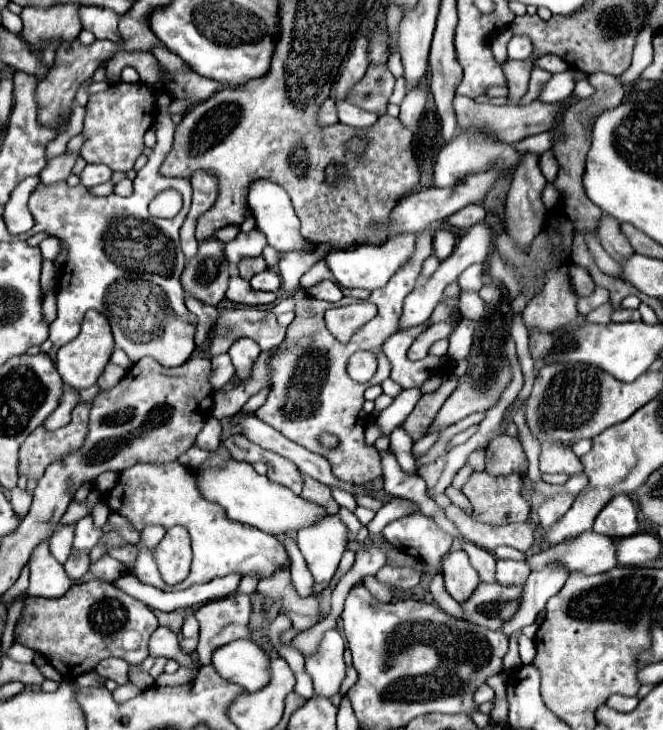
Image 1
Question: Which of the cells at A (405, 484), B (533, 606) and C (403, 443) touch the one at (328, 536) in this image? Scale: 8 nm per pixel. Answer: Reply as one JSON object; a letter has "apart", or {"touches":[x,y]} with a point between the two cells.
{"A":"apart","B":"apart","C":"apart"}

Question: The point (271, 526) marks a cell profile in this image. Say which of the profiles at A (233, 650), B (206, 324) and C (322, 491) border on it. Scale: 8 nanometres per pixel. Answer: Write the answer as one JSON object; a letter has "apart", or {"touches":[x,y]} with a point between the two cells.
{"A":"apart","B":"apart","C":{"touches":[315,503]}}

